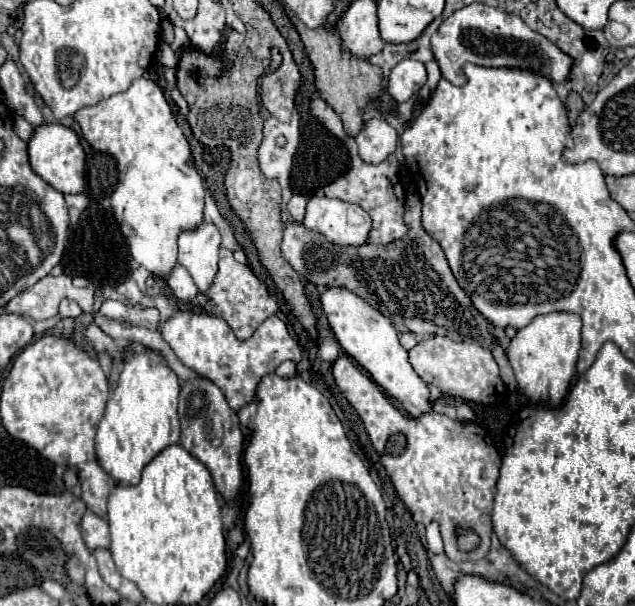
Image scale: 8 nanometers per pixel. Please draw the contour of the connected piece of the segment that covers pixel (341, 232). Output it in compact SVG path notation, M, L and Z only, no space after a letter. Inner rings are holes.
M314 194L308 200L306 218L302 224L310 230L320 232L322 236L326 236L330 242L334 242L338 246L362 246L362 244L366 244L368 232L372 228L370 216L358 204L350 204L350 202L336 200L336 198L326 198L324 194Z

